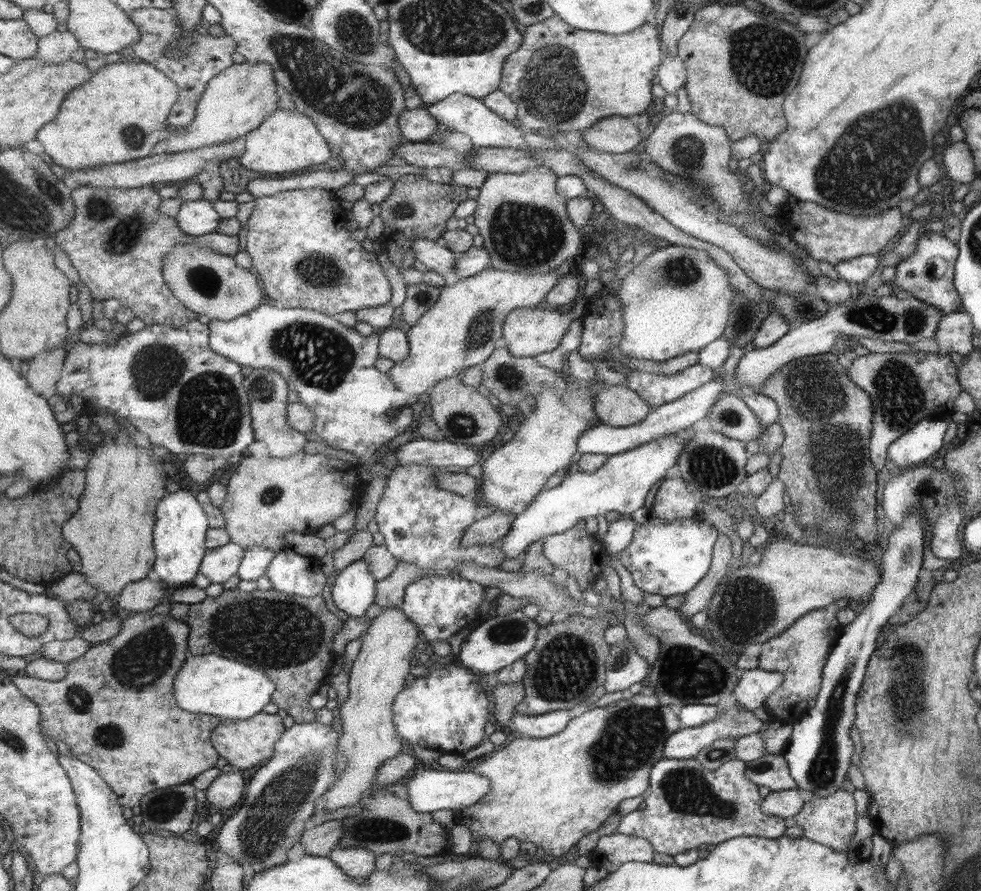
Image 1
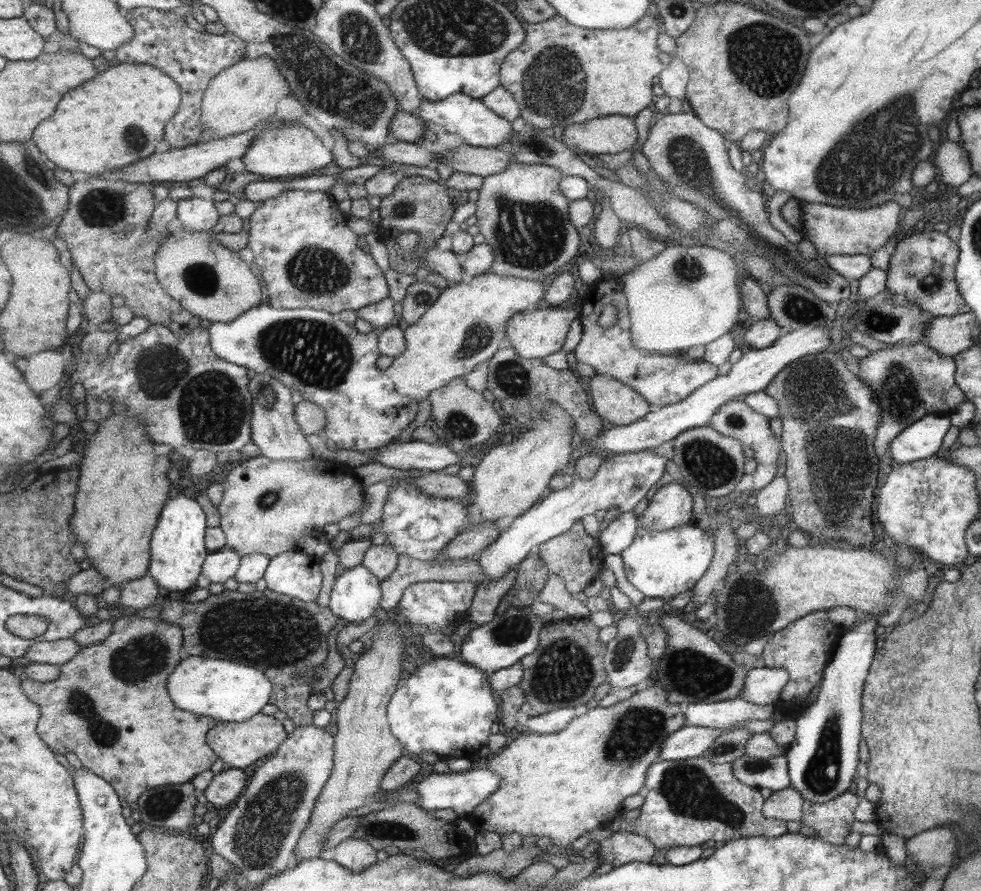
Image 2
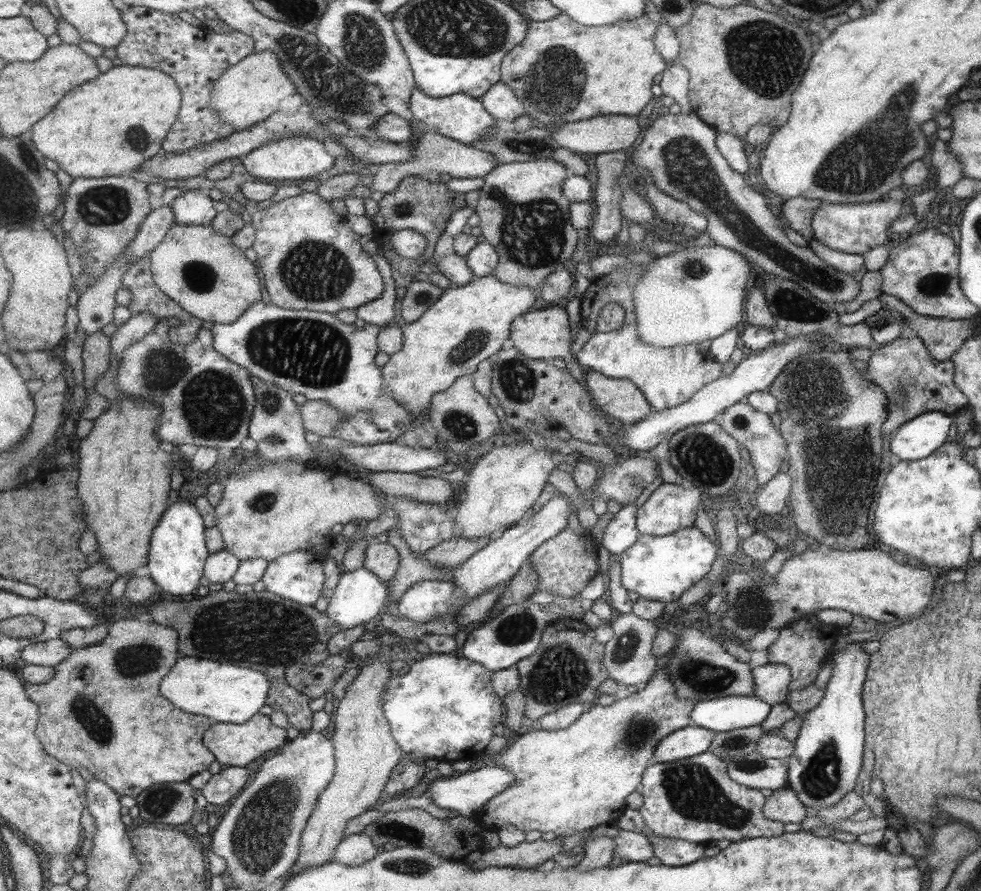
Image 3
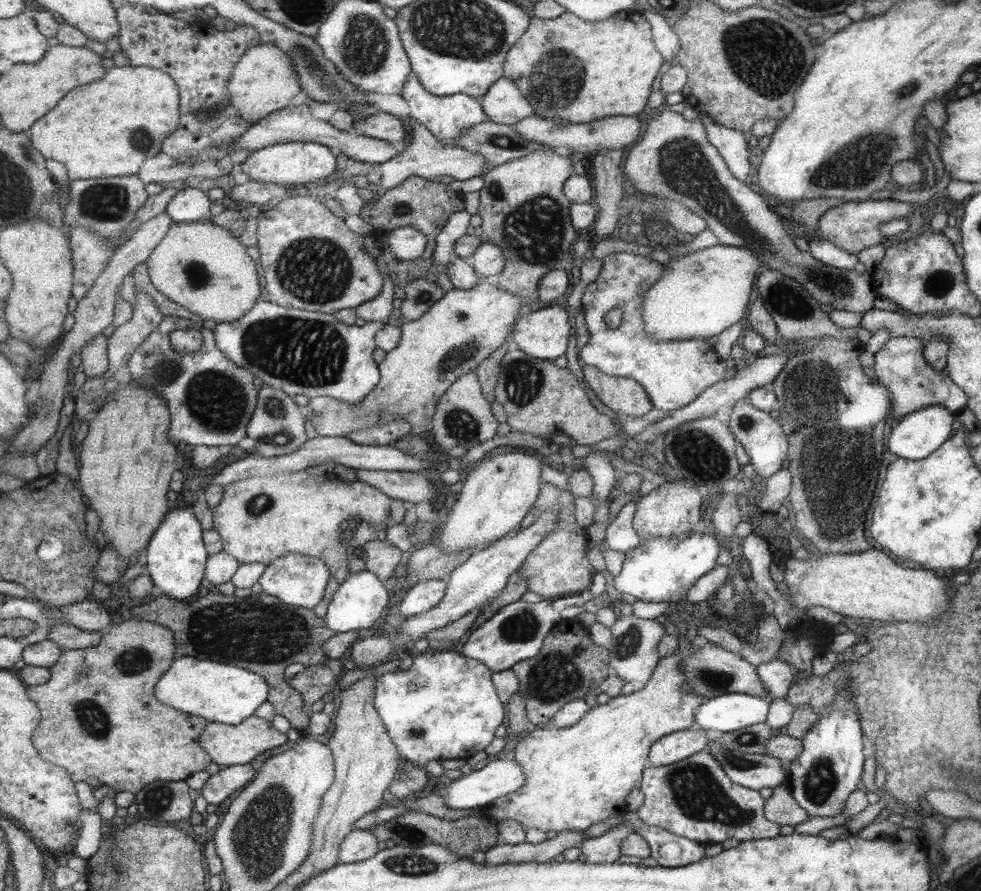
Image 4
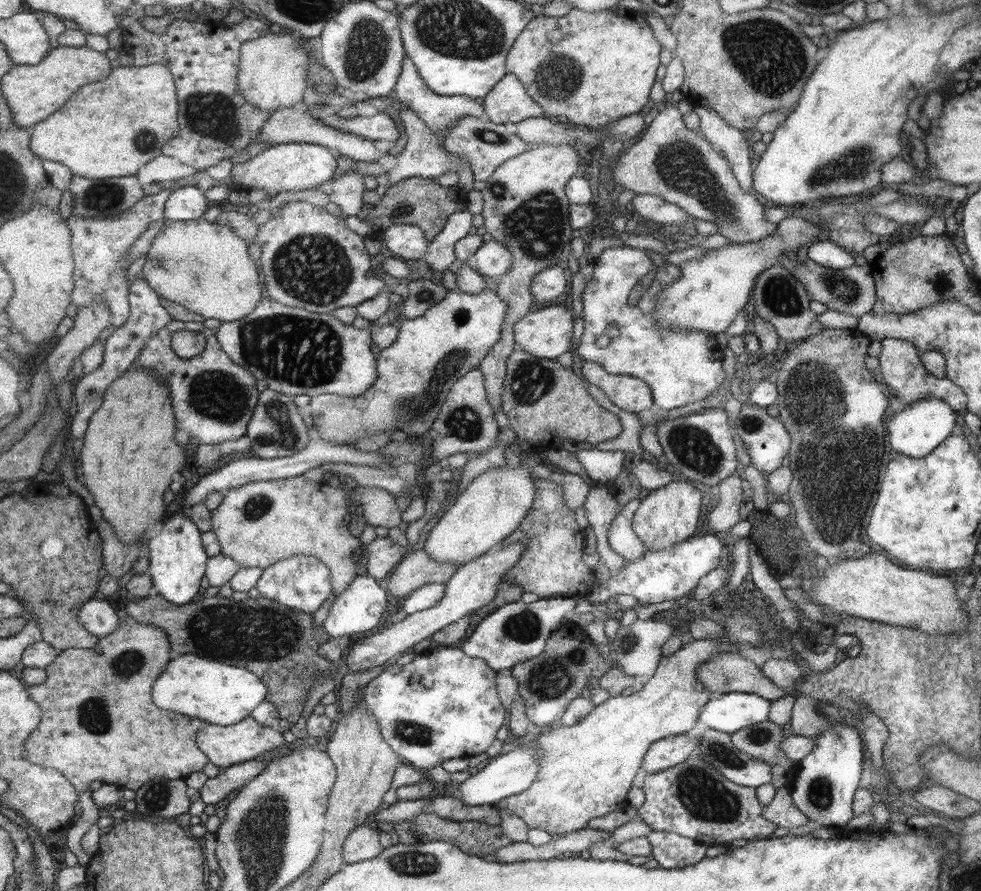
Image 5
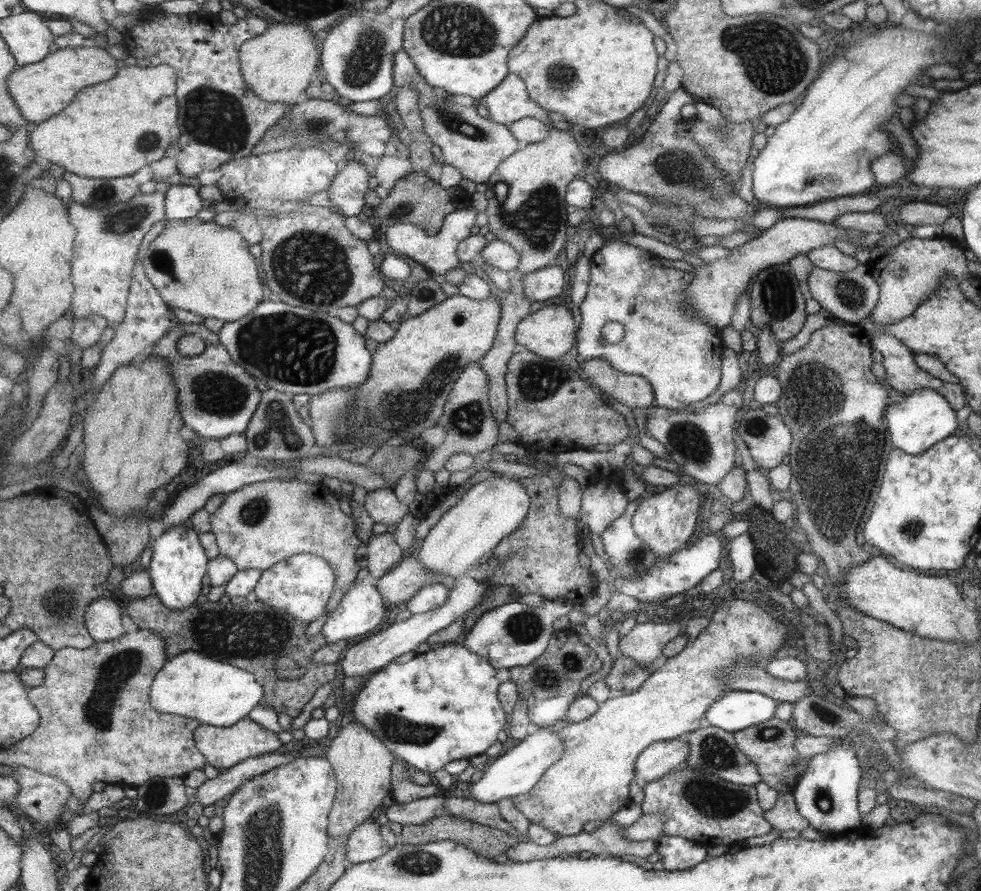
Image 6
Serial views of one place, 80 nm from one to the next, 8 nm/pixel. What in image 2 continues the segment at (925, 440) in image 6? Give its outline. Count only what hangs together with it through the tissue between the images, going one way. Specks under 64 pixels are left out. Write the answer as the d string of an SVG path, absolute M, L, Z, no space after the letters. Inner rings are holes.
M935 413L913 422L892 440L889 452L899 464L921 461L939 450L943 434L951 426L951 416L935 416Z

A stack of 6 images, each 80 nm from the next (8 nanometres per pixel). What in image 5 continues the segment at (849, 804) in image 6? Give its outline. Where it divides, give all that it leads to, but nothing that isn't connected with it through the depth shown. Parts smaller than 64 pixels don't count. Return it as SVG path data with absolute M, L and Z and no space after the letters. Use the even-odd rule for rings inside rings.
M836 722L828 726L822 734L814 737L813 750L805 757L799 760L800 767L796 768L793 778L793 788L791 788L791 798L796 808L803 814L808 821L813 821L821 828L838 828L843 829L853 817L853 790L857 790L859 776L861 776L861 740L855 734L855 729L849 728L849 725Z

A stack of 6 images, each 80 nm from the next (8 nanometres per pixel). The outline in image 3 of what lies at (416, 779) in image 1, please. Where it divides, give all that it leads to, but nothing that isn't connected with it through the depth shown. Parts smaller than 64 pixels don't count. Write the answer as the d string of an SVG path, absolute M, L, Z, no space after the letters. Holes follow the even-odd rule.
M485 765L475 770L455 773L450 777L441 777L433 780L428 786L429 800L434 806L448 811L456 811L459 816L472 817L477 810L481 809L489 799L493 799L513 785L514 774L499 765Z

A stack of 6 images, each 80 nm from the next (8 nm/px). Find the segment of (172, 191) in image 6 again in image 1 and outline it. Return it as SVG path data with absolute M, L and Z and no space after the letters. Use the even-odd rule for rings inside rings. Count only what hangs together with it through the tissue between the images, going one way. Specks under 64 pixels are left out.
M203 198L185 201L177 218L177 224L186 234L199 237L215 232L222 219L214 202Z

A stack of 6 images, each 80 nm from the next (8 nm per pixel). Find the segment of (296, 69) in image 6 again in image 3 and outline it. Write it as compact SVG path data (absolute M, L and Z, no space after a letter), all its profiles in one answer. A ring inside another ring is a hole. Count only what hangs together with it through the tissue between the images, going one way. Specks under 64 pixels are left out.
M254 51L239 64L231 66L221 80L216 82L209 108L219 112L222 121L231 123L240 131L272 117L278 112L281 100L297 92L296 82L288 75L276 52Z

